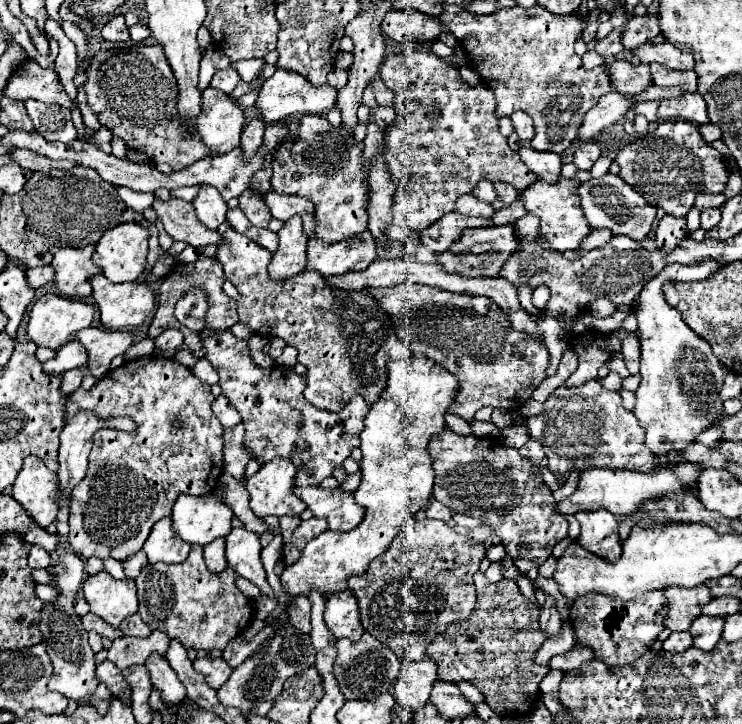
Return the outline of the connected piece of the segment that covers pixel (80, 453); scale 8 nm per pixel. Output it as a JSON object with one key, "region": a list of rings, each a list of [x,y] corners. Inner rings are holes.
{"region":[[[78,412],[66,426],[64,430],[60,432],[60,454],[58,454],[58,494],[56,494],[56,502],[58,506],[62,506],[64,502],[68,502],[72,498],[72,490],[76,488],[76,484],[80,484],[80,480],[84,478],[86,474],[86,468],[88,468],[88,452],[92,448],[92,434],[94,430],[102,428],[102,426],[112,426],[112,428],[118,428],[118,430],[124,430],[128,434],[132,434],[136,430],[136,424],[130,420],[130,418],[116,418],[116,420],[98,420],[94,414],[88,414],[88,412]]]}

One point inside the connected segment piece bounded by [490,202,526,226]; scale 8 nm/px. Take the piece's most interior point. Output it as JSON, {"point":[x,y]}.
{"point":[507,215]}

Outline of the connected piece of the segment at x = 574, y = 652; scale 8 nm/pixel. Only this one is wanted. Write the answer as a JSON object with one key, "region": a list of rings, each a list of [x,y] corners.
{"region":[[[575,644],[572,650],[554,656],[548,666],[550,666],[552,670],[570,672],[570,670],[578,668],[580,664],[584,664],[584,662],[588,662],[588,660],[592,660],[592,658],[594,658],[594,654],[592,654],[590,648],[584,648],[581,644]]]}

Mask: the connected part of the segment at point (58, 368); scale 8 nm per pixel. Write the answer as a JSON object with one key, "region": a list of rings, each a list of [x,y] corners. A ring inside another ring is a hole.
{"region":[[[74,338],[70,342],[66,342],[52,360],[48,360],[44,364],[44,372],[46,374],[64,374],[72,368],[80,368],[80,366],[86,366],[88,362],[88,352],[86,348]]]}

